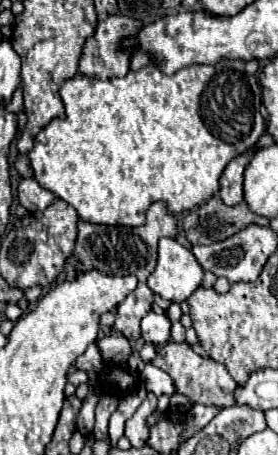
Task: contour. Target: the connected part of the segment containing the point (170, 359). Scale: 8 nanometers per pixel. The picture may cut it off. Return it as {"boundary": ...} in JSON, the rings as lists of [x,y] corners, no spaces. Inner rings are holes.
{"boundary":[[[169,341],[163,347],[157,349],[157,357],[153,359],[155,367],[165,367],[165,373],[173,379],[175,391],[185,395],[191,403],[201,403],[201,405],[221,405],[221,407],[231,407],[235,405],[233,391],[237,389],[237,383],[231,379],[227,369],[213,361],[197,355],[189,343],[175,343]]]}

